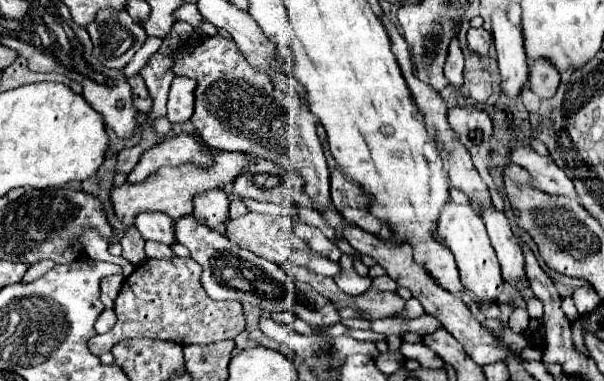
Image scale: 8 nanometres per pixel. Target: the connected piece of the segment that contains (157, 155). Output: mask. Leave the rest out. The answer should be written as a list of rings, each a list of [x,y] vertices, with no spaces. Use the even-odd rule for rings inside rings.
[[[182,132],[178,136],[168,136],[152,148],[144,150],[138,164],[128,174],[128,182],[142,182],[160,166],[182,166],[190,162],[202,168],[210,168],[214,164],[214,154],[200,138],[192,134]]]

